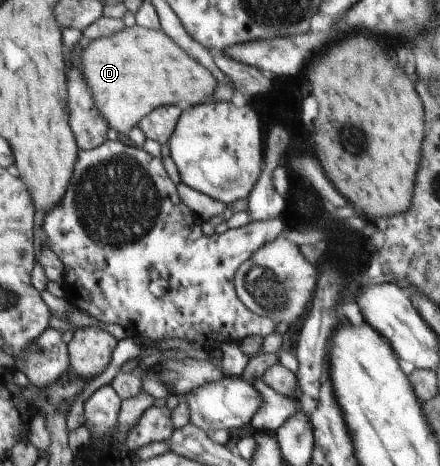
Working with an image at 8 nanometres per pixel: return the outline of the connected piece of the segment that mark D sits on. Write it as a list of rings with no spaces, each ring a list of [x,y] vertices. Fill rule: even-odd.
[[[138,24],[125,27],[111,36],[104,36],[91,40],[82,50],[82,64],[80,70],[84,80],[88,82],[90,90],[94,90],[94,104],[104,116],[104,120],[124,138],[134,126],[138,126],[148,114],[152,114],[161,106],[176,105],[178,102],[189,102],[191,106],[205,103],[216,88],[216,78],[204,66],[198,64],[186,52],[179,48],[172,38],[160,28],[152,30]]]

